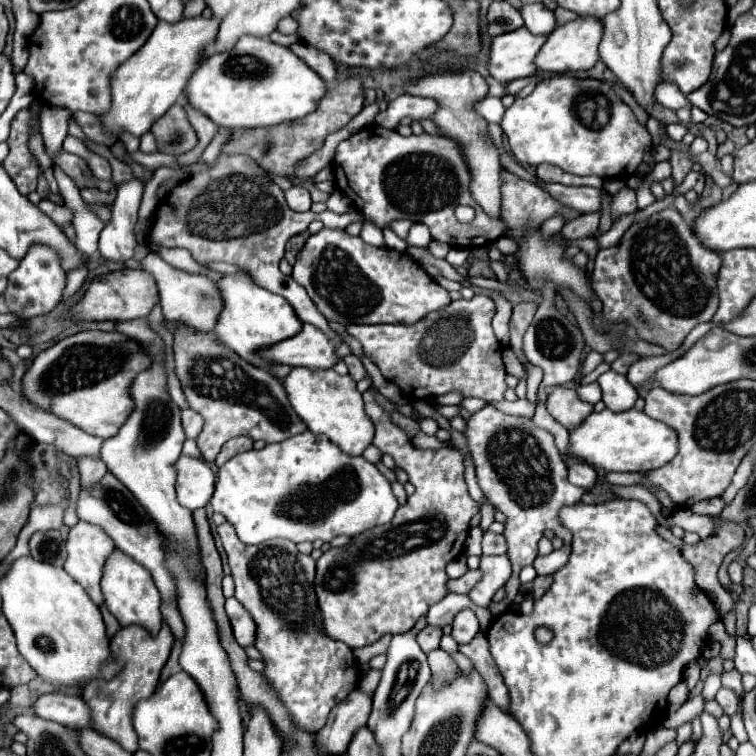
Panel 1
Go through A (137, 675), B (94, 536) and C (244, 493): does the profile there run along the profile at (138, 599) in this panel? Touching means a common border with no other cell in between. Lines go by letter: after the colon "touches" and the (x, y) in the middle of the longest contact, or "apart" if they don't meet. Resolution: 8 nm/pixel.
A: touches (144, 629)
B: touches (102, 576)
C: apart

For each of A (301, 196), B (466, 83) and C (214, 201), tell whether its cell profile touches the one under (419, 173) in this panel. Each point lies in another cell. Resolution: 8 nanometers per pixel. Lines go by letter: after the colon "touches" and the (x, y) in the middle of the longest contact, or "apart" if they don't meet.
A: apart
B: touches (465, 162)
C: touches (360, 212)

